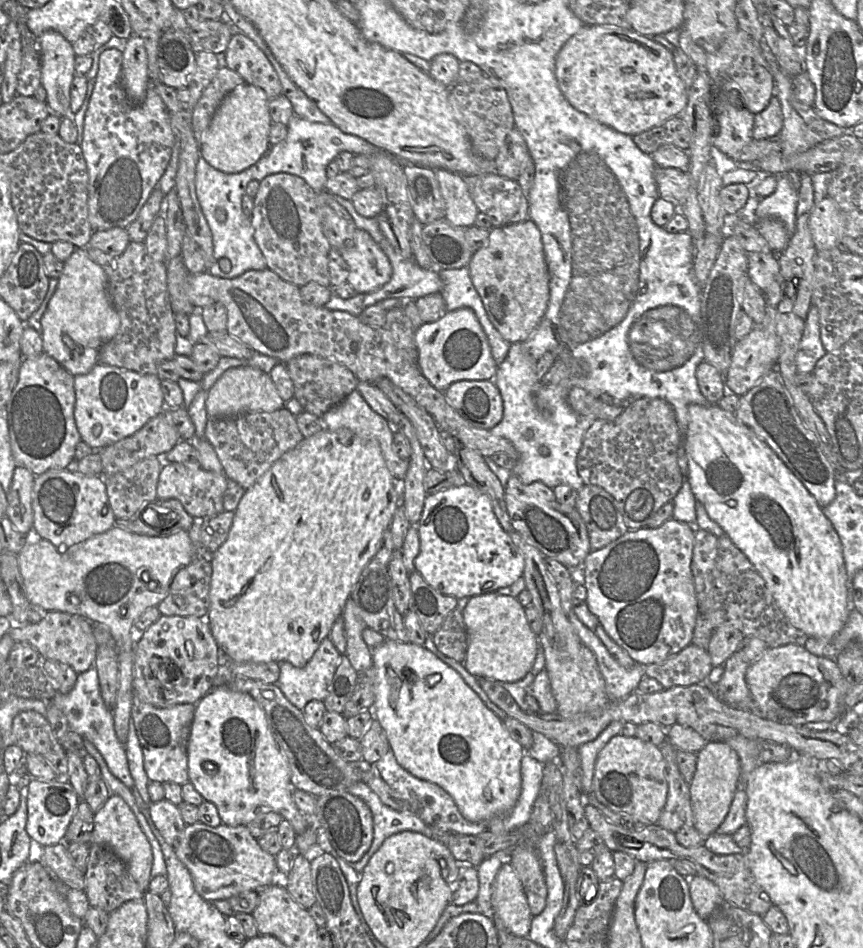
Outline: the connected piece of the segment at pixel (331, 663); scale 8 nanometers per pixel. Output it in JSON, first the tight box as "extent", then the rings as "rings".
{"extent":[275,637,341,711],"rings":[[[327,637],[304,667],[297,668],[289,662],[278,663],[280,676],[275,684],[290,703],[303,711],[308,702],[323,701],[327,697],[341,657]]]}

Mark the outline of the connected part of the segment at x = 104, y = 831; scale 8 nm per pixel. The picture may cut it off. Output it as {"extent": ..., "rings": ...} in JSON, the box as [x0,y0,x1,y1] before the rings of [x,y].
{"extent":[89,794,153,891],"rings":[[[111,794],[94,814],[94,828],[89,844],[109,848],[127,865],[127,868],[143,891],[149,891],[153,853],[150,842],[143,833],[129,805],[118,795]]]}

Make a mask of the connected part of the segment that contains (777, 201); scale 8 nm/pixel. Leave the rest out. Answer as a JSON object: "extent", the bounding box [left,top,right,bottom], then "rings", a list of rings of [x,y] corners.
{"extent":[746,174,798,234],"rings":[[[773,174],[777,176],[777,186],[772,194],[759,198],[752,195],[749,199],[749,207],[746,211],[747,219],[752,219],[756,224],[764,218],[780,220],[789,234],[793,234],[796,224],[796,208],[798,203],[798,192],[791,186],[790,181],[784,174]]]}

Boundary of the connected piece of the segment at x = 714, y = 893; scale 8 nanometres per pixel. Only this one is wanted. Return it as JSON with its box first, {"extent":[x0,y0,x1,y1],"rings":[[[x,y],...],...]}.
{"extent":[689,875,725,921],"rings":[[[700,875],[689,878],[689,892],[695,911],[706,921],[713,911],[725,901],[719,887]]]}

